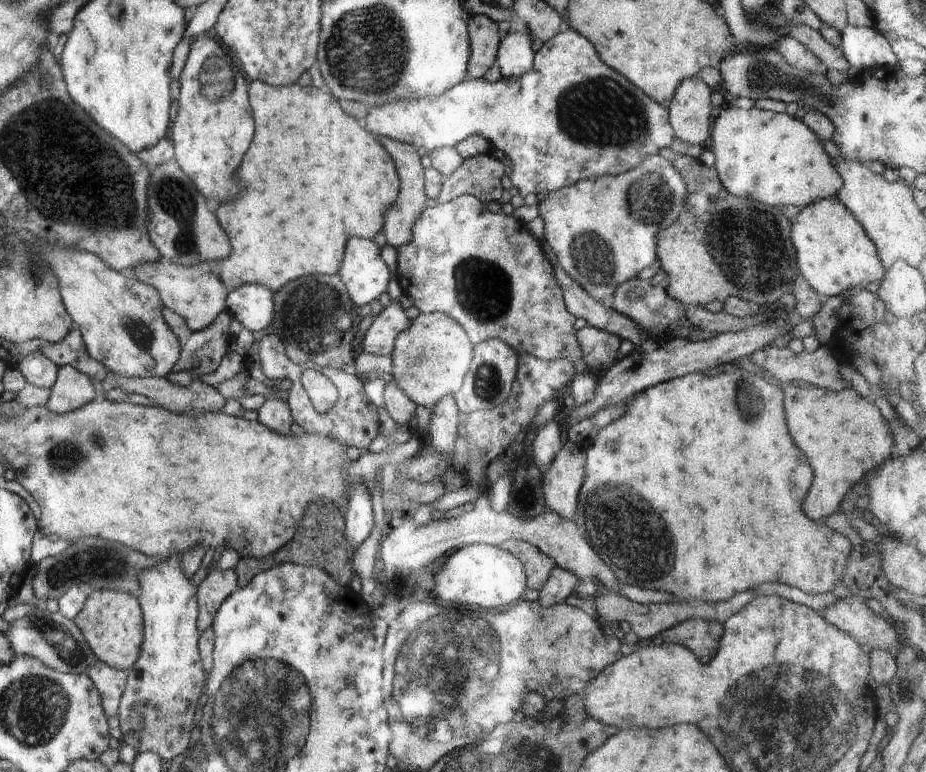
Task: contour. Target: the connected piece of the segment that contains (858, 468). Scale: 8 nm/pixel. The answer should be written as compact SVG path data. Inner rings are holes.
M783 383L781 388L790 436L814 468L814 482L804 500L804 512L812 520L828 518L868 470L893 458L892 429L879 408L854 389L828 390L816 385L800 388L792 383Z

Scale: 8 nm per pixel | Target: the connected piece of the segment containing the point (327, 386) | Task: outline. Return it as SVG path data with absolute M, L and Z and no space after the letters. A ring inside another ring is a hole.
M306 369L301 374L301 383L318 412L328 412L334 408L338 400L338 392L327 376L314 369Z

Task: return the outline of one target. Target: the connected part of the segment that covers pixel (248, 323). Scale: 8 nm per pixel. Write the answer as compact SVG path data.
M244 284L227 293L226 311L248 330L262 330L275 315L273 293L269 288L258 284Z

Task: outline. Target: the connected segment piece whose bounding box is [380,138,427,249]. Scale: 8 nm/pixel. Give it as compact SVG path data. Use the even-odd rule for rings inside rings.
M380 138L380 142L384 144L386 152L392 156L392 160L396 162L398 168L398 176L400 176L400 194L396 204L390 208L390 212L386 212L386 220L384 220L384 234L388 238L388 244L398 248L402 244L408 244L412 240L412 228L414 222L420 218L420 214L424 212L426 205L426 193L424 186L424 171L425 169L420 163L420 156L417 149L406 142L396 142L396 140L388 140L388 138Z

